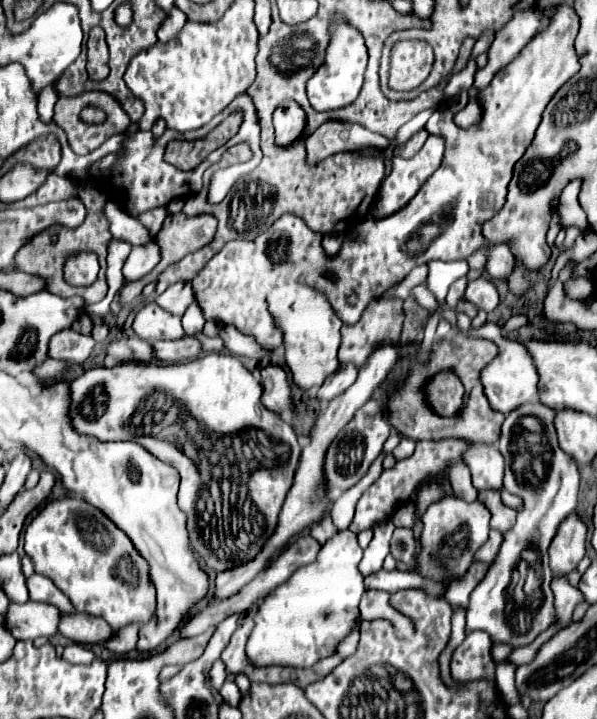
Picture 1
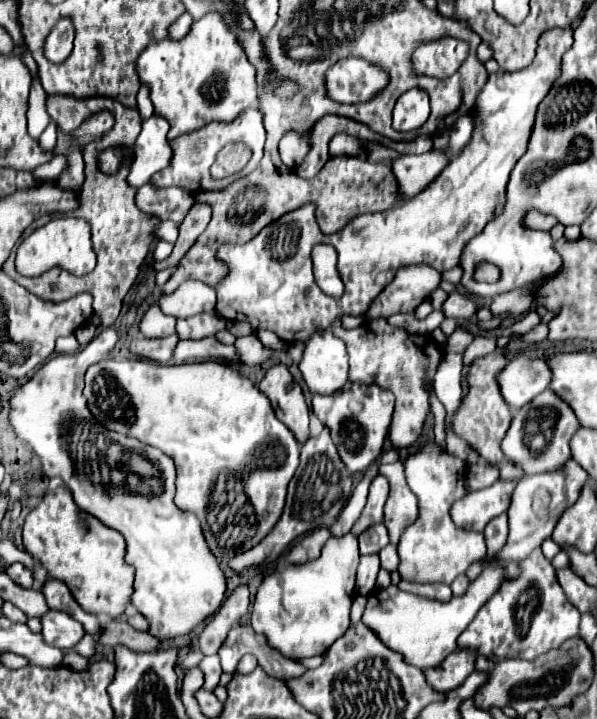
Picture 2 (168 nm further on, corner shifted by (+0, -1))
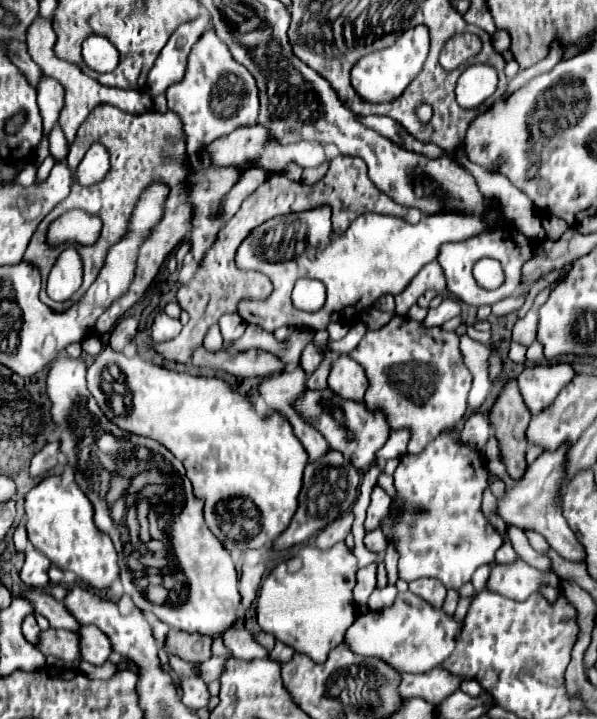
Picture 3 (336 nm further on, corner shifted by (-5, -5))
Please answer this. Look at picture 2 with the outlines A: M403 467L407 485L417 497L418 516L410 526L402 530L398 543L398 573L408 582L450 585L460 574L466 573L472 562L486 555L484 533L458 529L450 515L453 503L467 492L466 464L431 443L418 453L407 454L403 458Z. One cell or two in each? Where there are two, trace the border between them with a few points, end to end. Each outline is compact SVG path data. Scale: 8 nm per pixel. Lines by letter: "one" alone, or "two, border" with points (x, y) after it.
A: one

